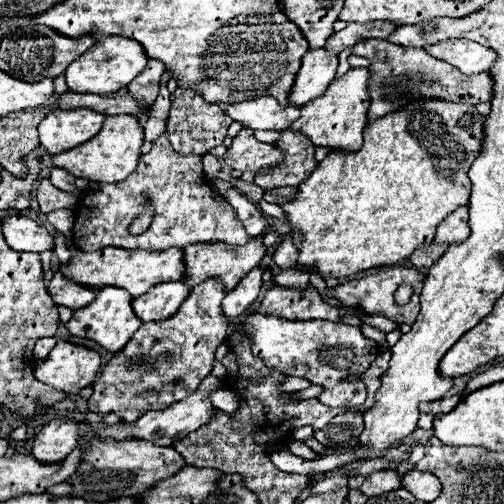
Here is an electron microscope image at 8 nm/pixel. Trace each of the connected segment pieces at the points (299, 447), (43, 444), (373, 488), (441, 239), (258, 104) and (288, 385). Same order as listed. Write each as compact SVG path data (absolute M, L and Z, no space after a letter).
M292 440L289 445L288 449L291 453L293 453L296 456L300 456L307 460L316 460L320 458L320 455L312 451L310 448L308 448L306 445L304 445L303 442Z
M54 417L34 437L32 455L44 465L64 461L78 445L78 421L68 417Z
M378 471L364 479L364 483L360 485L360 493L364 493L366 497L374 497L394 491L398 487L402 487L402 479L398 477L396 471Z
M458 207L454 213L450 213L440 227L436 229L434 243L462 243L468 239L470 227L468 227L468 207Z
M254 97L248 101L230 103L224 107L224 113L234 121L242 123L244 127L276 129L276 131L288 129L300 117L298 107L292 107L292 105L282 107L272 97Z
M288 376L285 381L281 384L280 390L284 392L297 392L304 390L311 386L311 383L304 379L304 377L291 377Z

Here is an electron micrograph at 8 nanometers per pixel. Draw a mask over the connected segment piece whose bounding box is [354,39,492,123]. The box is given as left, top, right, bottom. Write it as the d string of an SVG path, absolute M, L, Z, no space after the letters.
M366 39L354 47L354 55L366 57L370 61L370 79L368 79L368 123L398 111L404 107L406 99L444 99L454 103L484 103L492 99L492 77L488 73L464 75L446 61L434 59L424 49L398 47L386 39Z

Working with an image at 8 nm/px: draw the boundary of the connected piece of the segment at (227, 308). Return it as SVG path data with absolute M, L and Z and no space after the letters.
M254 267L238 285L234 291L230 291L222 301L222 313L228 323L232 323L236 317L240 317L260 295L262 289L262 267Z

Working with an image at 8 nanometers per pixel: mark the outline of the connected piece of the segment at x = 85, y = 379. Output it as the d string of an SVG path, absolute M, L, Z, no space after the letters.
M58 341L48 359L36 365L34 377L58 391L78 395L84 387L94 383L100 365L102 361L96 351L68 341Z

